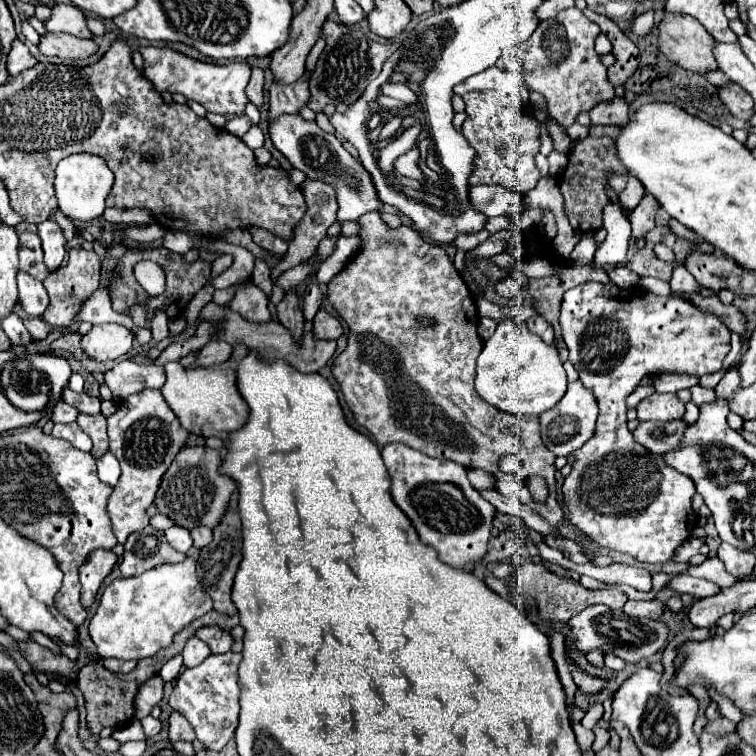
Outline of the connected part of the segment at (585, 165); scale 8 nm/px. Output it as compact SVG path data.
M607 136L601 138L583 138L577 140L569 154L569 164L559 180L561 194L565 198L565 206L569 212L569 224L573 228L601 228L603 226L603 208L609 204L609 176L611 174L627 174L625 166L617 162L613 156L613 140Z

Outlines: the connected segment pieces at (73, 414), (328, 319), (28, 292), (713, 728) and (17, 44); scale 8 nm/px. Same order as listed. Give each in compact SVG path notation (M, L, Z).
M57 402L55 408L53 408L53 414L51 414L51 422L75 422L77 418L77 410L65 402Z
M319 310L313 320L313 334L321 340L337 340L343 334L343 326L339 318L331 316L325 310Z
M19 272L17 286L19 286L19 300L21 300L23 310L33 318L41 318L49 306L49 296L47 296L43 284L29 278L29 274Z
M721 718L721 720L717 720L717 722L713 722L713 724L707 724L705 726L705 730L709 730L711 734L717 734L719 736L723 736L734 732L736 730L735 724L727 718Z
M13 40L13 48L9 52L9 58L7 58L7 70L9 74L19 74L21 70L27 70L31 66L35 66L37 60L35 56L29 52L29 48L21 42L21 40Z

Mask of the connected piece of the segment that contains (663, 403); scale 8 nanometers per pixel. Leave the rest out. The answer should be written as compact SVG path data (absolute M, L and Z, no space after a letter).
M655 392L637 404L637 418L639 420L667 422L667 420L683 418L683 412L685 412L685 404L677 398L677 394Z

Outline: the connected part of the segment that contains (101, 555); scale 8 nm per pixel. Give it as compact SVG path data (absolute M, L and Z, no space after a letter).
M93 550L85 564L79 568L81 578L81 604L89 608L95 602L97 590L101 588L103 580L109 576L117 562L117 556L111 550Z

